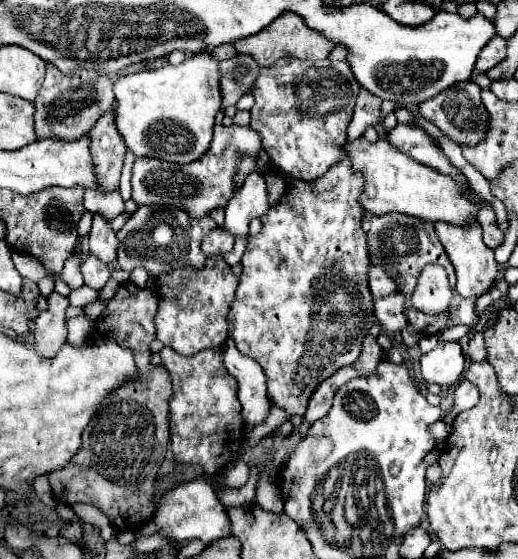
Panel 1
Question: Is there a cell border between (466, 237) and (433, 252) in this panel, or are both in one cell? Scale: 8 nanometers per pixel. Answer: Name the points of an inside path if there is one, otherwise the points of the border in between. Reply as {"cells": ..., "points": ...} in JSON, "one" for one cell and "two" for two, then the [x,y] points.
{"cells":"two","points":[[434,223],[435,232],[439,240],[441,240],[441,244],[444,246],[445,252],[456,272],[456,292]]}

